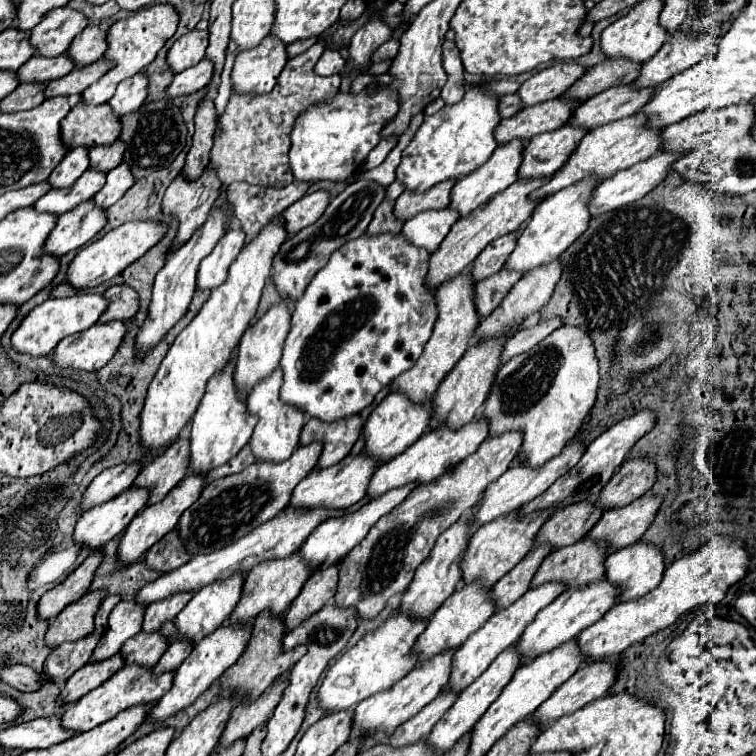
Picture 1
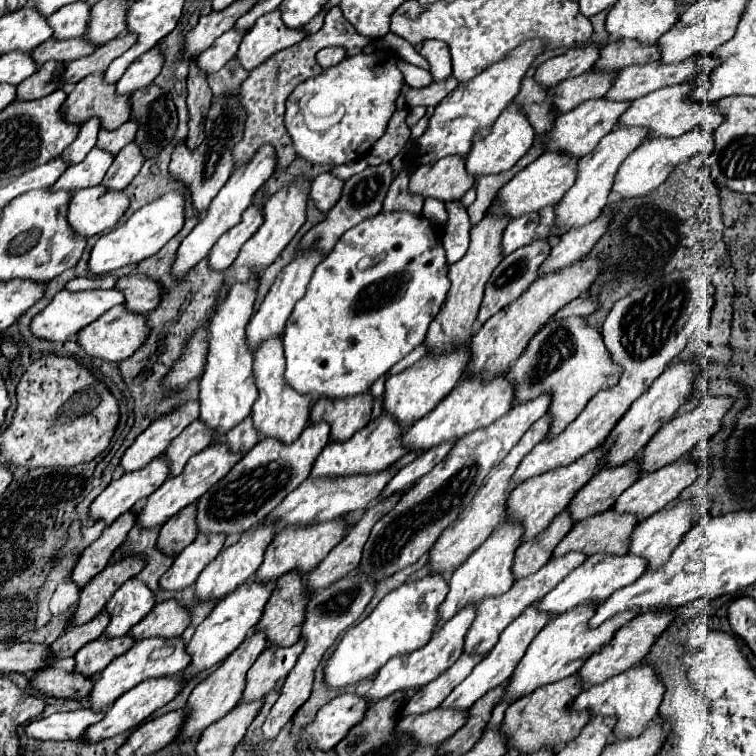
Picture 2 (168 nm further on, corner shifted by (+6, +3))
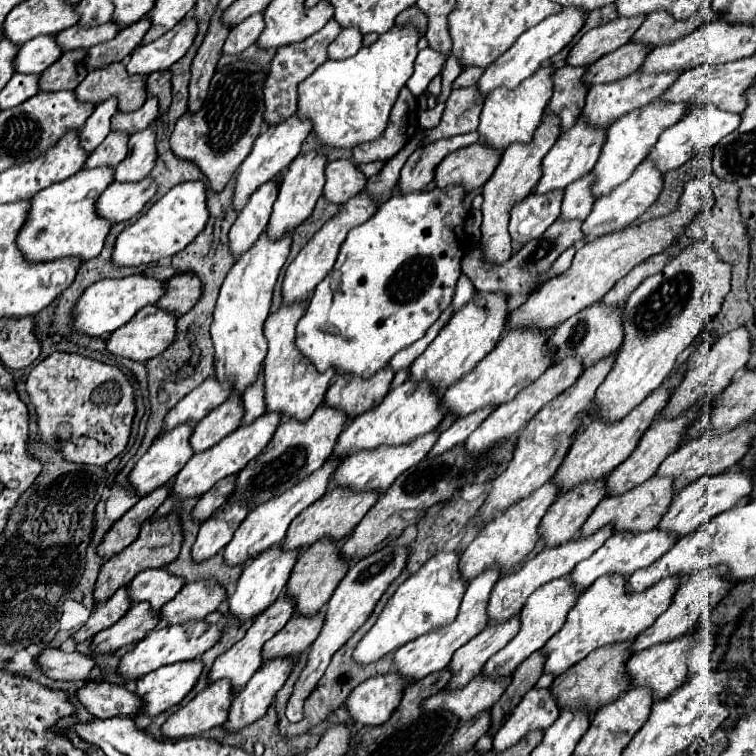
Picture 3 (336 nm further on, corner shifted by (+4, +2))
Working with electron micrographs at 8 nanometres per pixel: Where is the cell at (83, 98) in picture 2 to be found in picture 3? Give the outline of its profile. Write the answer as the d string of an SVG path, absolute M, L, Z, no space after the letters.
M111 63L109 67L89 71L89 75L75 89L77 101L99 105L111 97L119 103L119 113L131 113L139 109L145 99L145 77L131 77L123 63Z

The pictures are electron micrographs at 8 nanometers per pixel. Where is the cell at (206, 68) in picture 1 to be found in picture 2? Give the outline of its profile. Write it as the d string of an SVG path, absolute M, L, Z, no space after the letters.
M229 30L225 32L223 36L219 36L205 52L201 52L197 56L197 66L211 74L211 72L217 72L219 68L223 68L231 58L235 58L237 50L239 50L239 44L243 40L243 32L239 30Z

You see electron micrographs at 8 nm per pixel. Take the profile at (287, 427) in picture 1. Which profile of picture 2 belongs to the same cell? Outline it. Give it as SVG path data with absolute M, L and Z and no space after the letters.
M273 336L273 338L261 342L261 346L257 346L253 368L255 368L255 382L257 382L257 388L259 388L259 398L253 404L253 414L251 416L253 416L257 432L265 438L279 438L285 444L295 442L309 422L313 396L311 394L299 394L283 378L285 356L283 356L281 336Z

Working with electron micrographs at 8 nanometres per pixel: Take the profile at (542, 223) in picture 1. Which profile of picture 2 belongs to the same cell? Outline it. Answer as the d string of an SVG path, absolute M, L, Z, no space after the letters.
M617 126L613 132L609 132L589 154L585 154L579 160L579 172L575 184L565 192L561 202L557 204L557 224L567 226L567 228L579 228L591 220L595 220L601 210L607 204L607 196L611 192L611 186L615 182L617 168L621 162L637 148L643 144L643 140L649 136L645 128L639 126Z

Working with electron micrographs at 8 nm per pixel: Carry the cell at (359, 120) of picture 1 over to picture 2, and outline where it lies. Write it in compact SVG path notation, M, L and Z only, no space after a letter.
M383 50L377 54L359 52L355 56L347 56L345 60L341 60L331 68L325 68L319 76L301 82L287 98L287 112L285 112L285 126L291 134L297 156L303 156L305 160L315 164L333 164L333 166L361 158L361 154L365 154L385 134L387 122L395 112L395 100L401 92L401 86L405 84L403 72L397 68L401 60L403 58L391 50Z

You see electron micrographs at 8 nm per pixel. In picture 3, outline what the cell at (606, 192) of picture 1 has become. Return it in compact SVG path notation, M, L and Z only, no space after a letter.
M715 107L693 109L679 123L665 129L665 133L659 137L659 141L655 143L655 147L649 151L649 155L645 159L649 159L655 165L655 169L659 169L661 173L673 171L673 169L681 167L685 161L689 161L693 155L697 155L705 149L713 149L725 135L729 135L731 131L735 131L739 127L739 119L741 119L739 115L725 113Z

